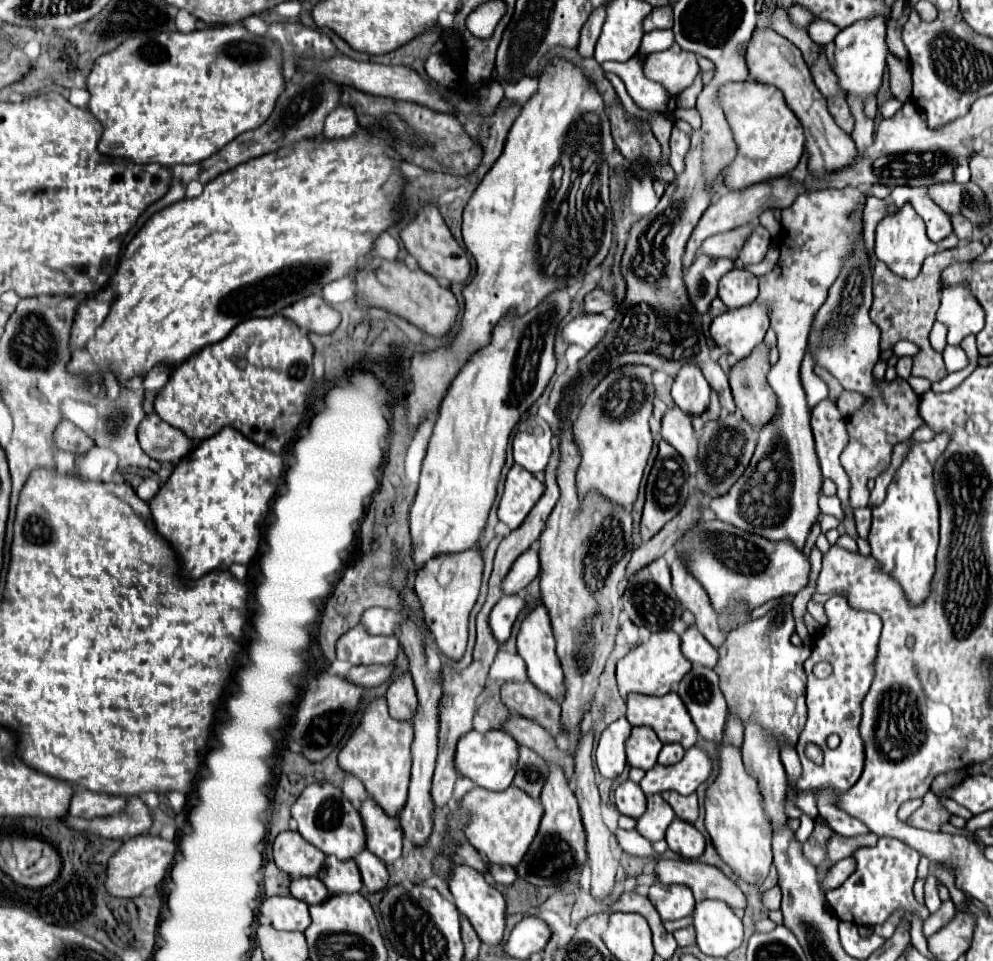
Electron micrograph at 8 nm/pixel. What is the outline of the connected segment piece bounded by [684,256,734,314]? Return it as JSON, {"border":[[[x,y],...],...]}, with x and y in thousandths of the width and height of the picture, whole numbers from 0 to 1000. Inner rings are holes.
{"border":[[[703,266],[699,275],[689,285],[695,314],[705,327],[715,320],[715,314],[721,310],[723,291],[739,279],[737,271],[713,271],[713,266]]]}

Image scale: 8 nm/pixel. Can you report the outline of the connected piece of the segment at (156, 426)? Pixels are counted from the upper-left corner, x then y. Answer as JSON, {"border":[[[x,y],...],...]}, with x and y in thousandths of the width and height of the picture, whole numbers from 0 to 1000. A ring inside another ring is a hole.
{"border":[[[149,431],[143,437],[139,445],[139,458],[143,468],[159,481],[177,483],[195,466],[193,458],[185,454],[185,450],[161,437],[159,431]]]}

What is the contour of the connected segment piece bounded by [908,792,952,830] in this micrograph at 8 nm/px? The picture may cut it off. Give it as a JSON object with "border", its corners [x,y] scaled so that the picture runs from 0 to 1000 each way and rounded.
{"border":[[[935,824],[931,828],[931,837],[914,851],[914,857],[922,862],[931,862],[931,864],[947,864],[947,860],[953,857],[957,849],[959,847],[947,837],[945,828]]]}

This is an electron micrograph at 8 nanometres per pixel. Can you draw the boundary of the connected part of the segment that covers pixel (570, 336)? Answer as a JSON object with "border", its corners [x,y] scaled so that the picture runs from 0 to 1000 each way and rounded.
{"border":[[[588,327],[580,333],[572,335],[566,343],[570,356],[584,358],[590,364],[596,364],[612,345],[612,339],[616,335],[616,327]]]}

